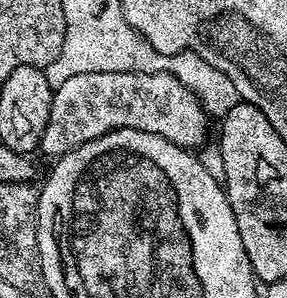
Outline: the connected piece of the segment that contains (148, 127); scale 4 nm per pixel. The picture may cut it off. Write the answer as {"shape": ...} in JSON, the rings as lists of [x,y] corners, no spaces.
{"shape":[[[84,73],[71,75],[67,83],[56,86],[53,90],[51,115],[47,119],[47,127],[43,127],[40,152],[46,153],[49,159],[56,159],[75,151],[83,143],[91,143],[91,139],[99,139],[116,129],[134,129],[147,131],[151,135],[159,135],[171,143],[190,151],[200,150],[200,145],[209,137],[211,118],[205,112],[198,94],[188,89],[175,75],[170,73]]]}

